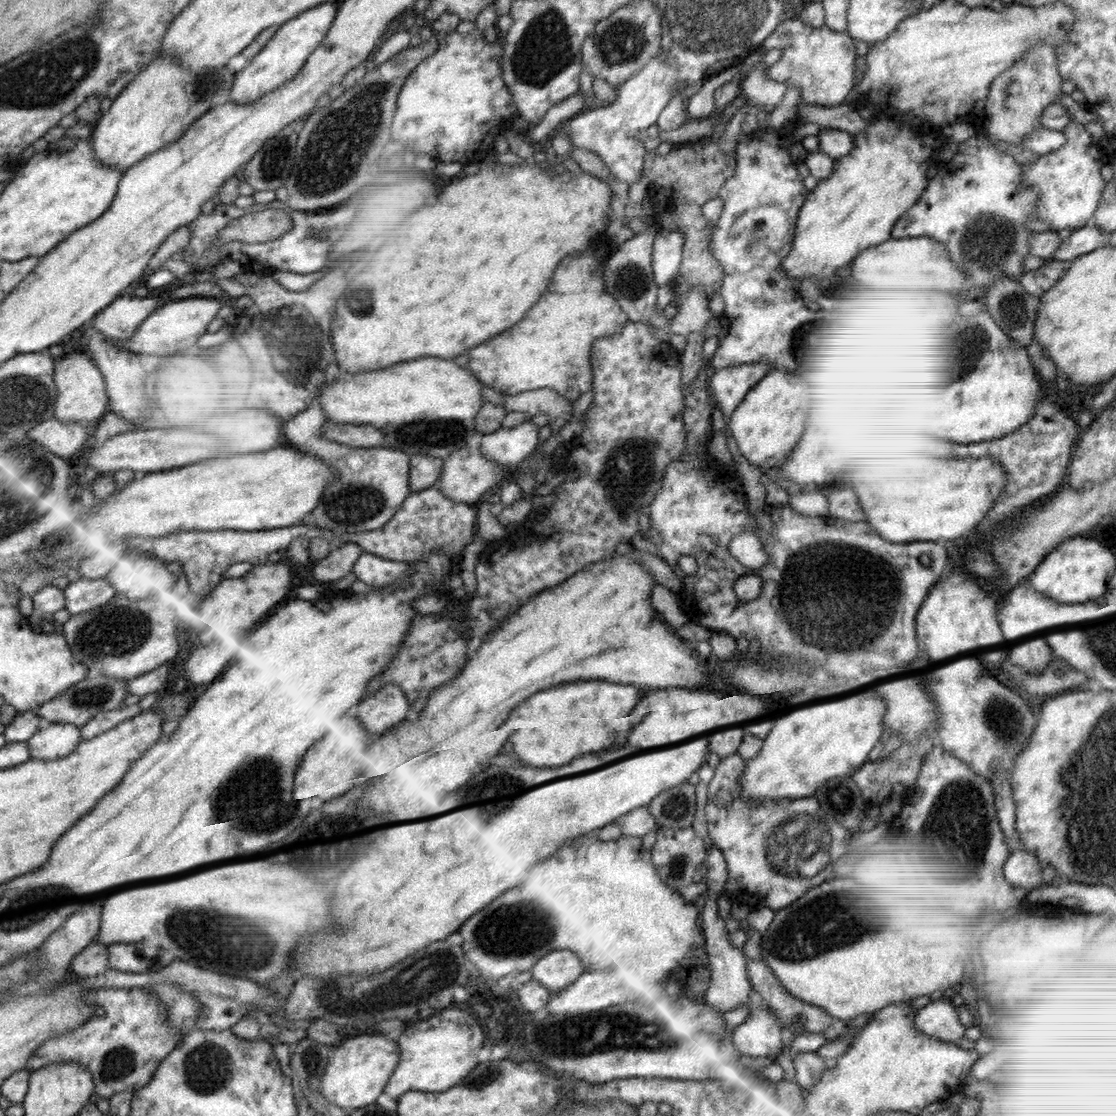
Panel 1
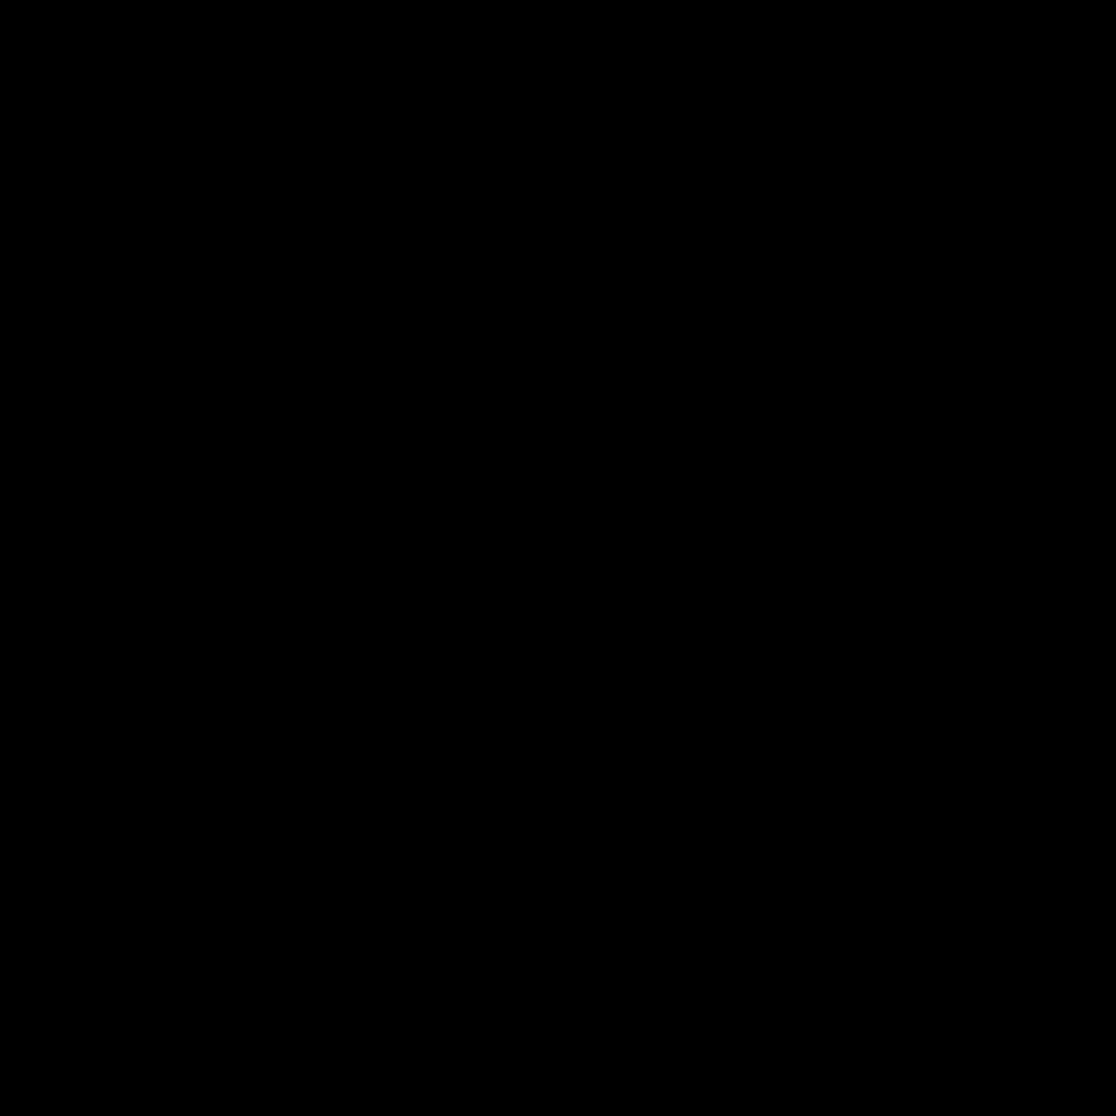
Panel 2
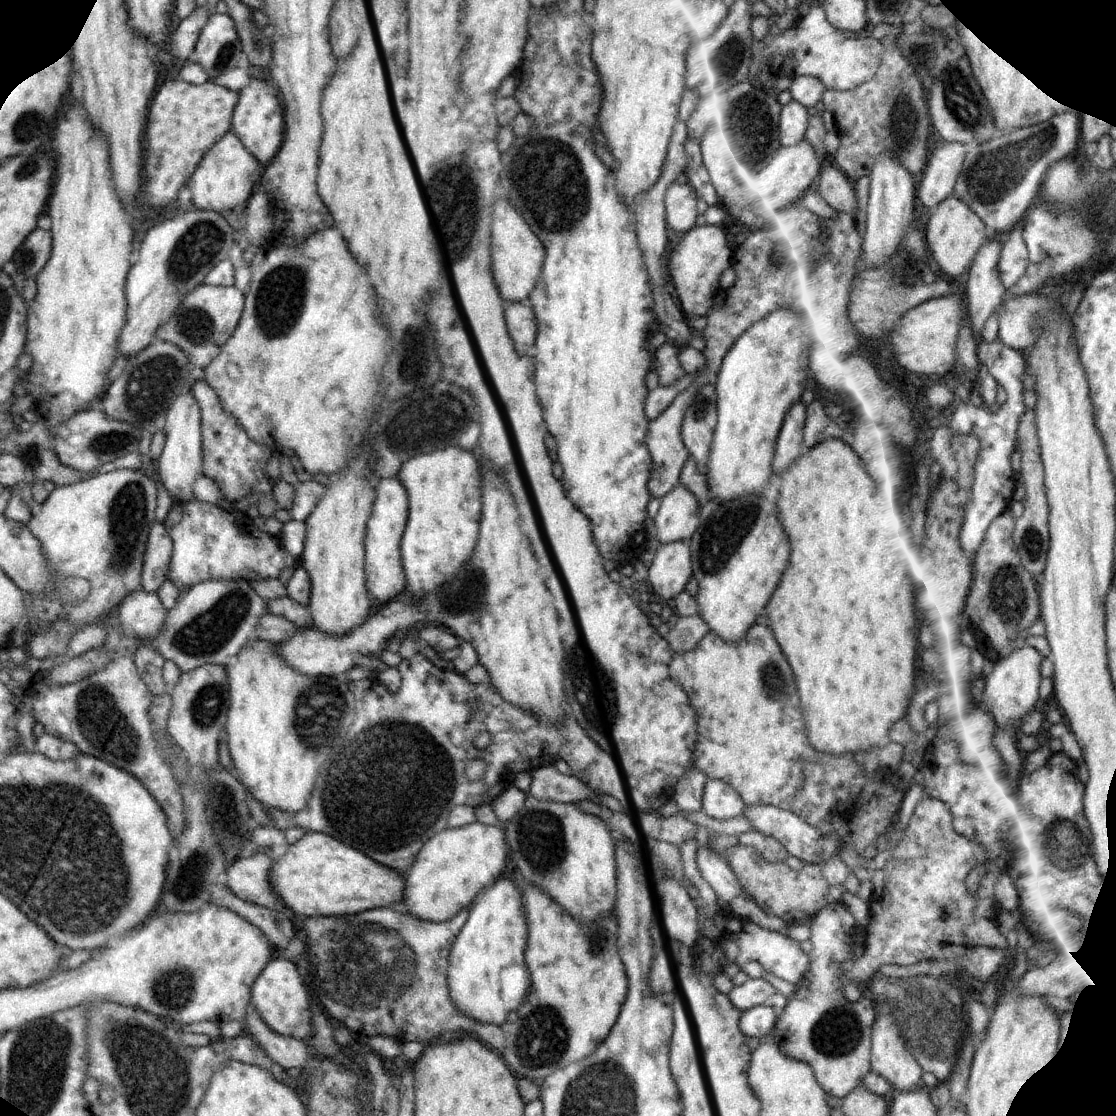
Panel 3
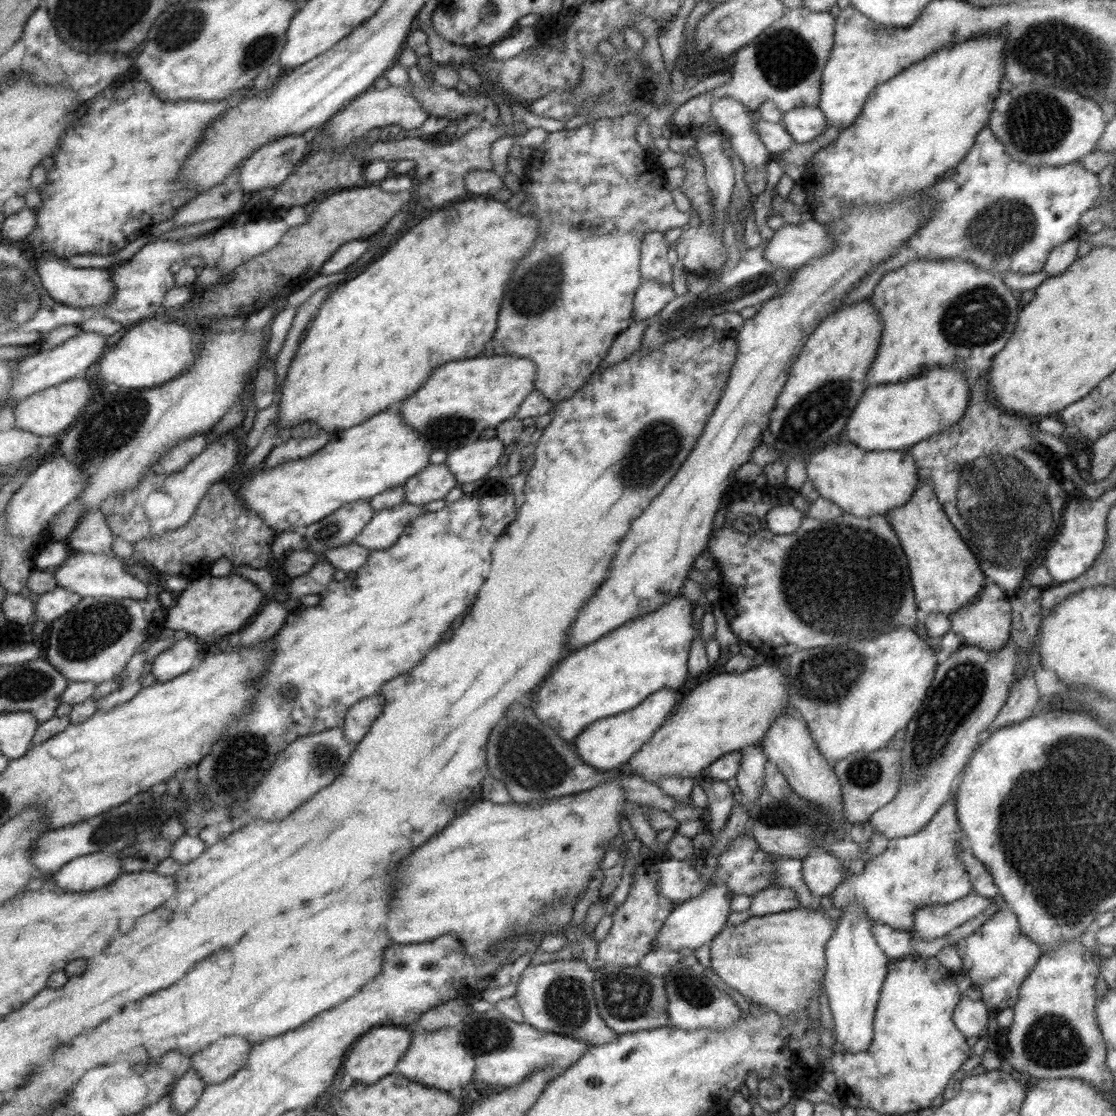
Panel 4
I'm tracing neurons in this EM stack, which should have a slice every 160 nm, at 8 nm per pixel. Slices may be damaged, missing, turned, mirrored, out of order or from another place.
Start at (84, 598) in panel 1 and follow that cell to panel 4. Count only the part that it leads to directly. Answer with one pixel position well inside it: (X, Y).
(50, 606)

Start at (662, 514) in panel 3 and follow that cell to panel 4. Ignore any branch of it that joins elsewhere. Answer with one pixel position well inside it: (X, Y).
(433, 482)

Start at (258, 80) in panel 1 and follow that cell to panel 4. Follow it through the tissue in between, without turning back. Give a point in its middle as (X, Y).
(336, 11)

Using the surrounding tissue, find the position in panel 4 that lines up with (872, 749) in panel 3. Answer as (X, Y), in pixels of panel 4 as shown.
(534, 191)

